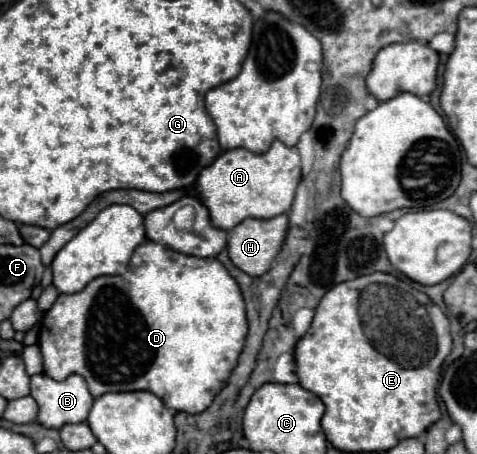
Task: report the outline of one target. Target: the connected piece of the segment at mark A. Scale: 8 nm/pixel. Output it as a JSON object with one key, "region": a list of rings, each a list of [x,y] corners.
{"region":[[[274,141],[272,147],[262,155],[256,155],[248,149],[232,149],[220,153],[218,159],[198,177],[196,191],[210,211],[212,225],[230,231],[248,217],[272,219],[286,213],[294,201],[300,177],[302,173],[298,149],[288,147],[282,141]]]}

